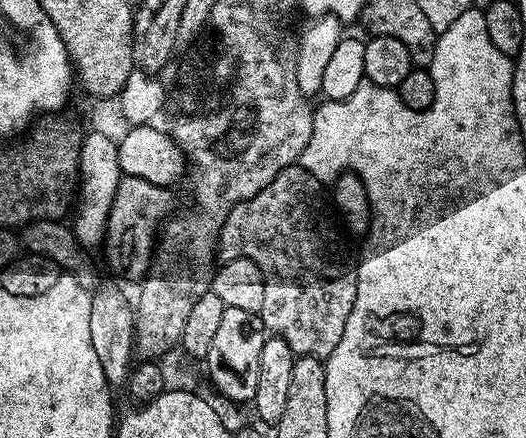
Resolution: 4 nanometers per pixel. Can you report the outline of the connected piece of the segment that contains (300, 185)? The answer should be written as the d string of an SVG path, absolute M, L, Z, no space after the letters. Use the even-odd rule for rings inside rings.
M300 165L283 168L259 193L242 199L227 213L219 236L219 255L222 260L250 259L259 265L265 282L259 314L266 332L287 341L294 356L313 355L324 361L339 345L339 337L343 337L343 325L347 325L357 292L357 268L354 260L349 260L349 251L337 232L339 223L331 210L326 188L324 191L321 187L324 187L322 180Z

